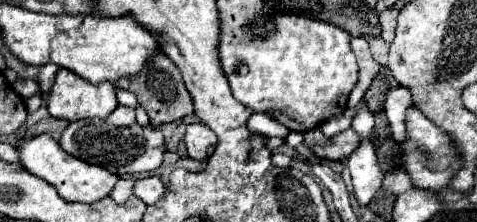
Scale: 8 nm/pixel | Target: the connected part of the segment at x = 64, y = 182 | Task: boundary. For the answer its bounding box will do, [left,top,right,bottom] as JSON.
[19,134,119,204]

